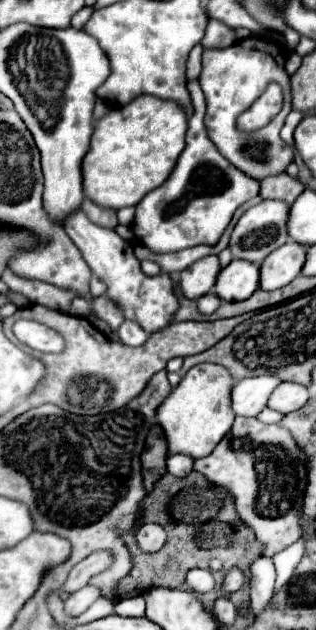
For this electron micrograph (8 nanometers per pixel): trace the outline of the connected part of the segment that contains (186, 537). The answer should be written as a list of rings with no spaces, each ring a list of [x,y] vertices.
[[[191,472],[185,478],[177,478],[171,474],[165,474],[153,488],[153,492],[143,498],[139,506],[141,522],[157,522],[161,524],[169,534],[167,542],[157,554],[143,554],[137,548],[137,542],[133,536],[125,534],[123,540],[129,548],[133,568],[131,572],[119,582],[117,586],[117,598],[133,598],[149,588],[169,588],[169,590],[185,590],[185,574],[191,568],[207,568],[213,558],[219,558],[223,562],[223,570],[215,572],[215,596],[223,596],[223,578],[231,568],[239,568],[241,572],[247,572],[249,564],[261,556],[261,546],[255,540],[255,534],[239,522],[235,510],[233,510],[233,498],[221,490],[221,486],[213,486],[207,482],[205,476]]]

